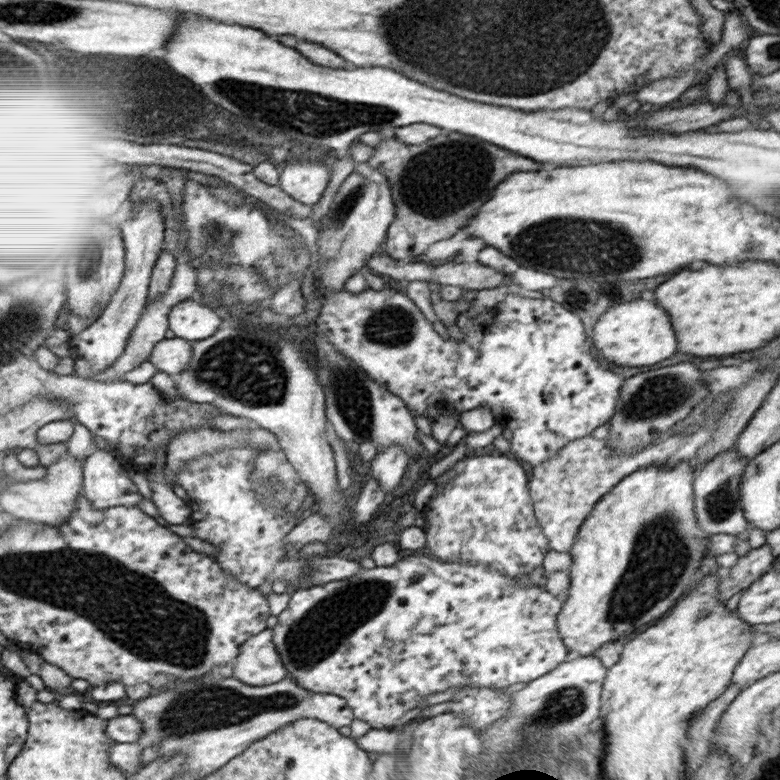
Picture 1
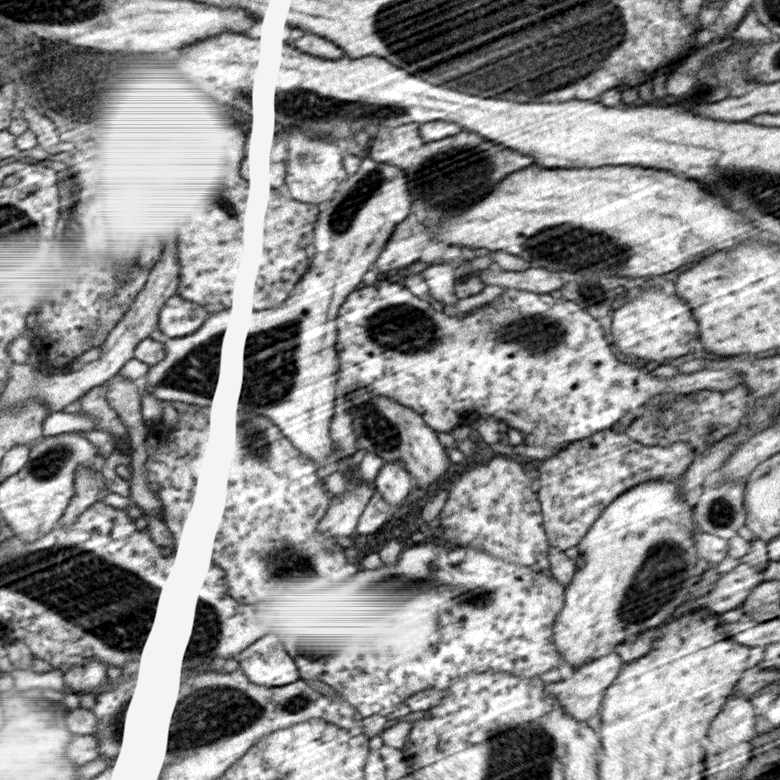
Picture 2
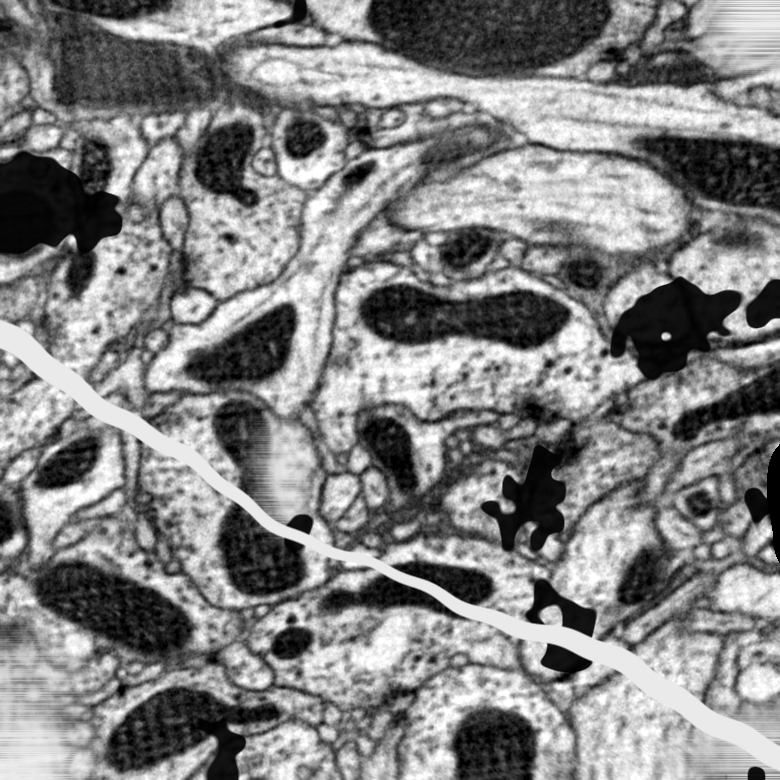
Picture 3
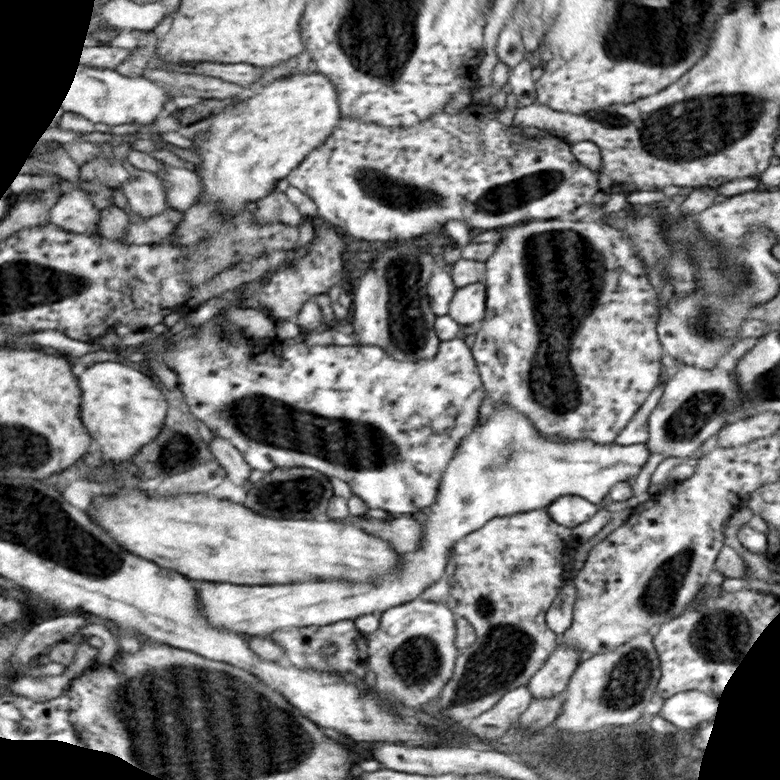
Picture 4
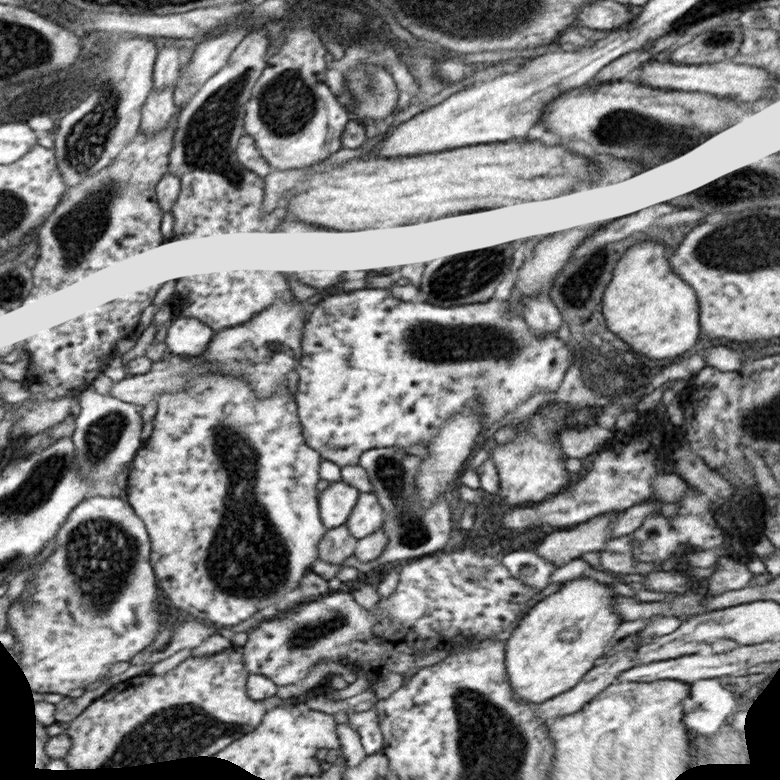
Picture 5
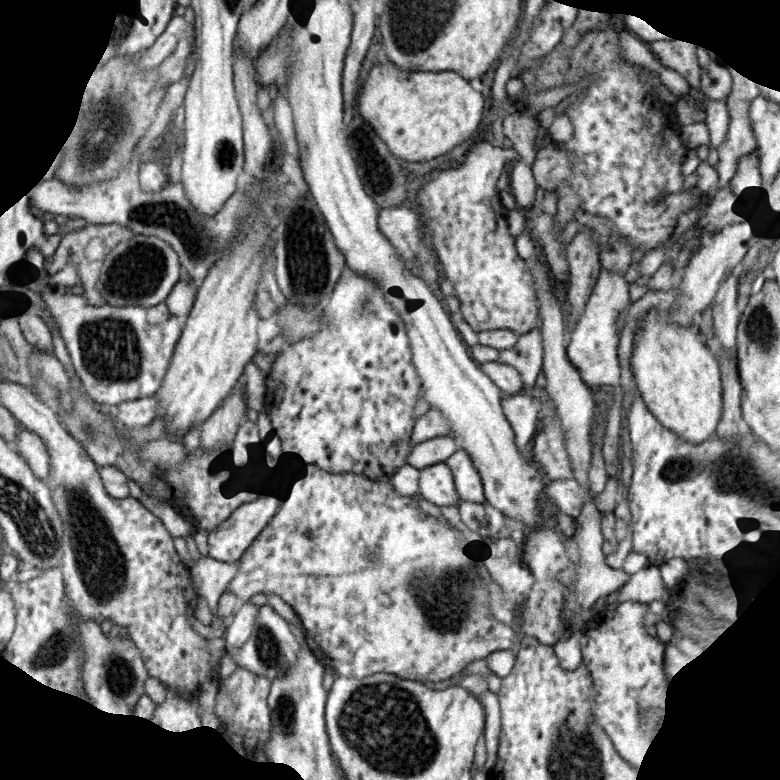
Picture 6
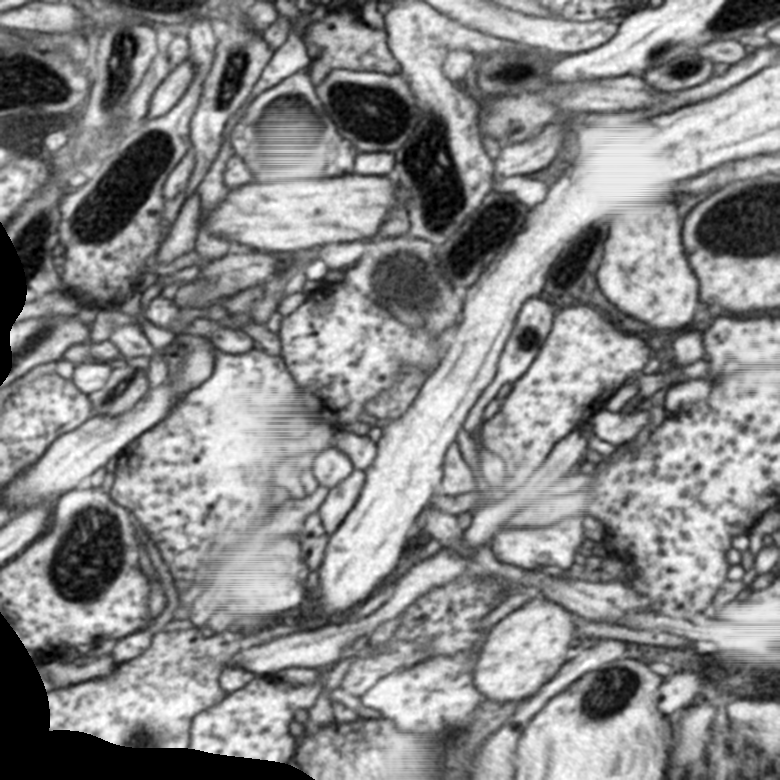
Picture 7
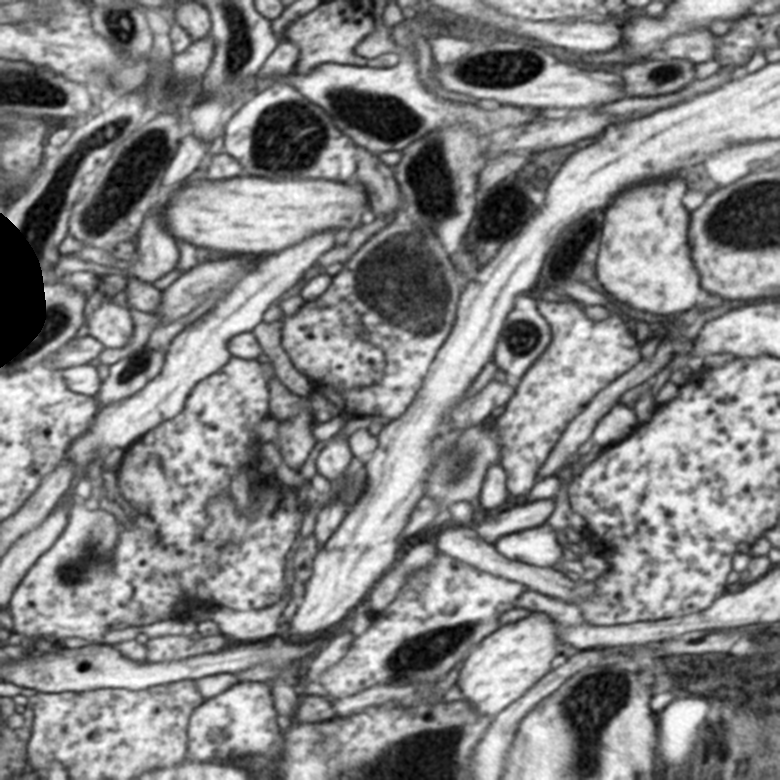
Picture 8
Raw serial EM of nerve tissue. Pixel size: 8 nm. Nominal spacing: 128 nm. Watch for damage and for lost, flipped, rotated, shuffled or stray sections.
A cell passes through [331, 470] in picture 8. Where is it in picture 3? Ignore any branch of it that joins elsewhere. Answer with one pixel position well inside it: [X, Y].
[340, 491]

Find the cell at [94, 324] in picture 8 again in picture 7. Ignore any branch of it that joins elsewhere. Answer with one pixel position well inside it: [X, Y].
[133, 343]

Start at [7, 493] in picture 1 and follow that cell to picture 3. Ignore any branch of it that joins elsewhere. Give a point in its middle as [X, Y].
[76, 472]

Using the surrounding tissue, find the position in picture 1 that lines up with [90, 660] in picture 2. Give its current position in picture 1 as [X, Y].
[110, 664]

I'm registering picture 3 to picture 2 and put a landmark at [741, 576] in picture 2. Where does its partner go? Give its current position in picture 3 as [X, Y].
[732, 561]

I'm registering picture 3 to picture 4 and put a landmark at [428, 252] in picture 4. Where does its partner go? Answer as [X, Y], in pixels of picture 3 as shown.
[389, 530]

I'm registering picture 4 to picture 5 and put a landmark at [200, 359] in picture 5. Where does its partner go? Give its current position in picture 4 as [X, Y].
[565, 482]

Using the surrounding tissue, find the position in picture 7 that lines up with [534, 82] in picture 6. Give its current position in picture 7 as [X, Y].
[729, 366]

